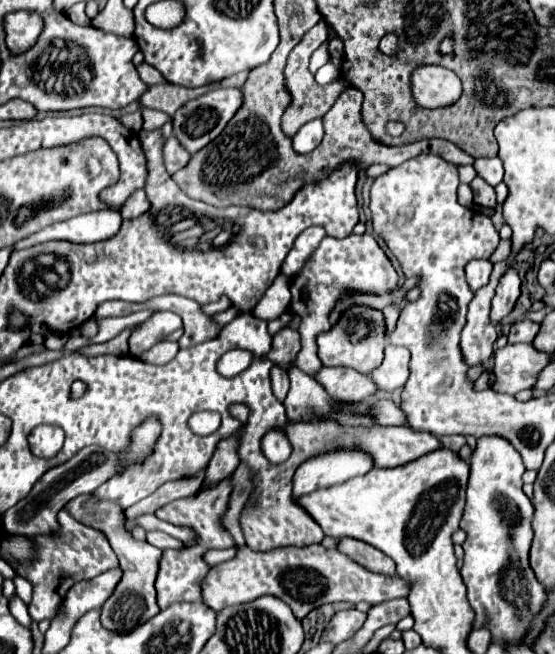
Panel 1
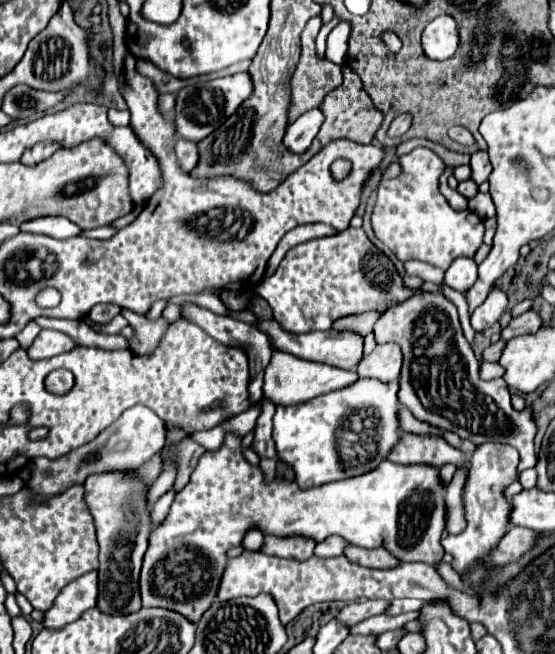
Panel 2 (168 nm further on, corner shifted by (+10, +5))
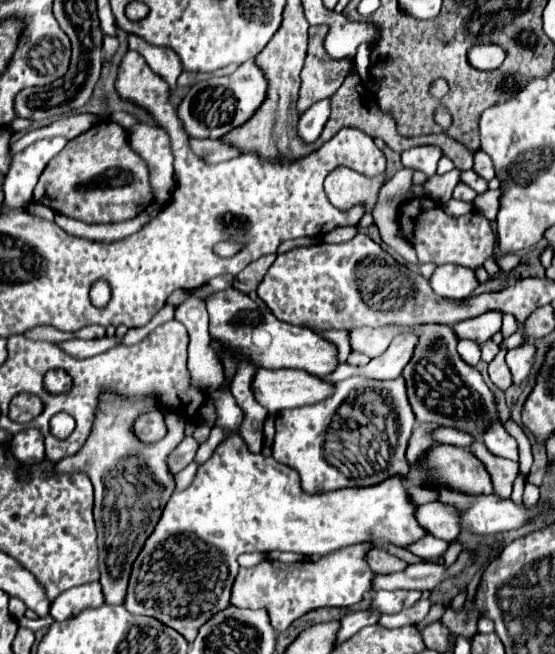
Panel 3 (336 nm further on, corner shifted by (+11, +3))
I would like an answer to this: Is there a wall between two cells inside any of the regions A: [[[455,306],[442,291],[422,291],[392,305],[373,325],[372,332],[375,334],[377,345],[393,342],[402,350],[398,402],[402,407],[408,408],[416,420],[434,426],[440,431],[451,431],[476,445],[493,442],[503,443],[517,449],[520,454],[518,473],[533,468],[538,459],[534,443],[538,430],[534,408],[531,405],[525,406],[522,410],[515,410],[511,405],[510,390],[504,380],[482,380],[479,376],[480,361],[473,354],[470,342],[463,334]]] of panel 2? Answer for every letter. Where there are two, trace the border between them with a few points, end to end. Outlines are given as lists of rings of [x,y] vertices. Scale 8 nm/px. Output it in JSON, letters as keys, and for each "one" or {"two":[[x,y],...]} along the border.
{"A":"one"}

